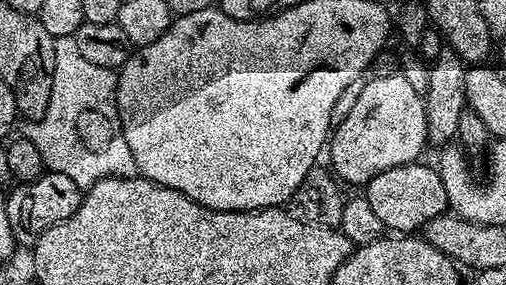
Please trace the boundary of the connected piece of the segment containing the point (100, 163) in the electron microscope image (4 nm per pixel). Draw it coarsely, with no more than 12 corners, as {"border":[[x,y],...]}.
{"border":[[54,45],[50,105],[23,124],[74,185],[137,174],[116,71]]}

